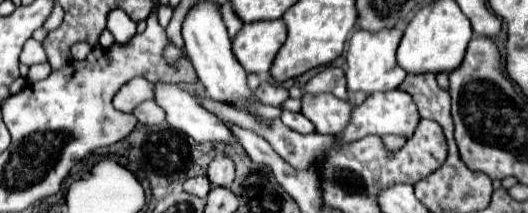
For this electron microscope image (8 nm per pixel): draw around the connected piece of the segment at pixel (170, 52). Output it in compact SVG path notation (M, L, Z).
M171 41L167 43L167 47L165 47L165 51L163 51L163 55L165 55L165 59L167 59L167 63L175 63L175 61L179 61L179 59L183 59L185 57L185 51L183 49L179 49L179 47L175 47Z

